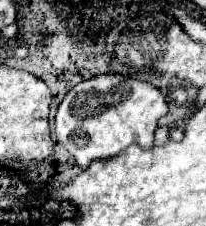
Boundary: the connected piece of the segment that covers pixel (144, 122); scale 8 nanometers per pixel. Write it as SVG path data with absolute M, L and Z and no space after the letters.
M103 73L77 83L61 101L55 117L57 141L75 157L81 169L95 159L117 157L131 143L153 147L157 121L167 115L167 101L151 83L119 73Z

